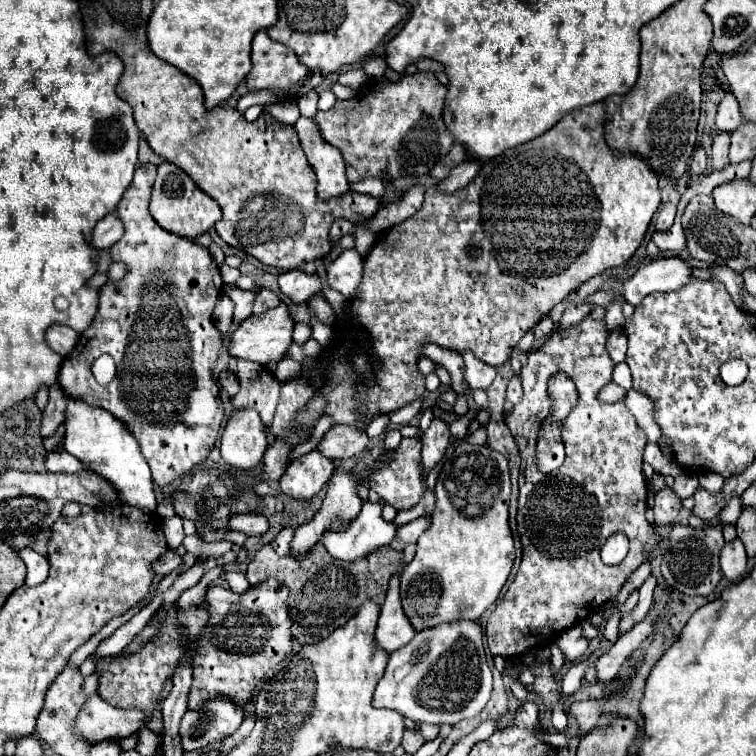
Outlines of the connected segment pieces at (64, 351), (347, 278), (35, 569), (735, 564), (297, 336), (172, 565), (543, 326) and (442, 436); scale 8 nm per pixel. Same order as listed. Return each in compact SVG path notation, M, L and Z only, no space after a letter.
M52 325L46 331L46 341L56 353L66 357L76 347L78 333L74 329L70 329L70 327L64 327L64 325Z
M356 249L342 251L328 267L326 277L330 289L342 293L346 299L354 295L358 281L362 281L362 257Z
M22 549L18 551L20 559L26 565L26 585L40 585L48 577L48 559L34 549Z
M740 539L728 541L720 551L720 567L728 581L740 581L746 575L746 551Z
M295 323L293 341L304 345L311 338L311 328L305 323Z
M168 549L168 551L162 555L162 559L160 559L158 563L154 563L154 571L156 571L160 577L164 577L164 575L168 575L170 571L178 569L180 565L182 565L182 557L180 557L174 549Z
M544 317L532 331L534 331L534 339L536 341L542 341L542 339L546 339L546 337L550 337L550 333L554 331L554 321L552 321L552 317Z
M434 417L430 429L422 435L422 467L424 467L424 473L430 473L436 467L436 463L444 457L448 445L450 445L448 423Z

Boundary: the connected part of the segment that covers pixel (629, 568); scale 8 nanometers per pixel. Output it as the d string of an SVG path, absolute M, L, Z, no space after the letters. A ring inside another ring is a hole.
M590 315L584 317L580 323L558 329L552 333L552 337L536 351L528 353L526 365L520 369L522 377L522 389L524 397L514 407L510 415L504 417L512 437L518 443L520 457L522 457L522 479L520 495L518 495L518 535L522 541L522 563L516 573L514 583L508 587L506 595L498 601L496 609L492 611L488 625L486 625L486 639L492 655L502 657L520 657L528 649L542 649L554 639L558 633L562 633L568 625L584 621L588 615L596 613L598 607L612 601L618 591L622 589L626 577L636 571L644 561L644 551L654 553L662 541L658 531L646 521L646 479L642 473L642 453L646 445L644 431L636 425L634 415L628 411L624 403L600 403L598 393L604 385L612 381L614 361L610 359L606 351L606 339L610 331L606 327L604 319L592 319ZM566 371L568 377L576 383L578 389L578 405L566 415L560 435L562 443L566 447L566 461L556 473L542 473L536 465L536 439L540 435L540 427L544 421L552 415L552 403L546 391L546 383L550 379L550 373ZM622 531L630 539L630 551L626 559L620 565L608 567L600 561L600 547L604 545L604 539L608 539L612 533Z

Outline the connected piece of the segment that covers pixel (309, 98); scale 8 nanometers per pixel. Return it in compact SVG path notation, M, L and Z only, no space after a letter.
M310 91L308 95L304 95L302 99L298 99L298 107L300 107L300 115L304 117L314 117L316 115L316 103L318 103L318 93Z

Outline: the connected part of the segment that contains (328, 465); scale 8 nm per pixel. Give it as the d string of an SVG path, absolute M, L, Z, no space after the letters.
M318 449L298 457L280 479L280 491L292 499L312 499L334 473L334 461L320 455Z

